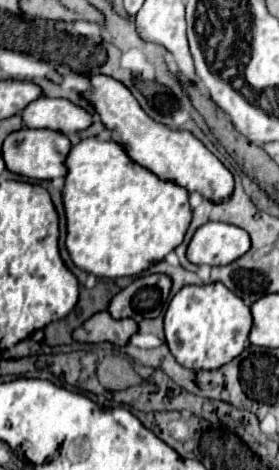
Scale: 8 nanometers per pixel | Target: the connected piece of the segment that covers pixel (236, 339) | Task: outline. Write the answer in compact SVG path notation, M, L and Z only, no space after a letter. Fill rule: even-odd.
M224 284L184 286L164 316L166 342L178 364L190 370L216 370L232 362L246 346L252 328L250 308Z

